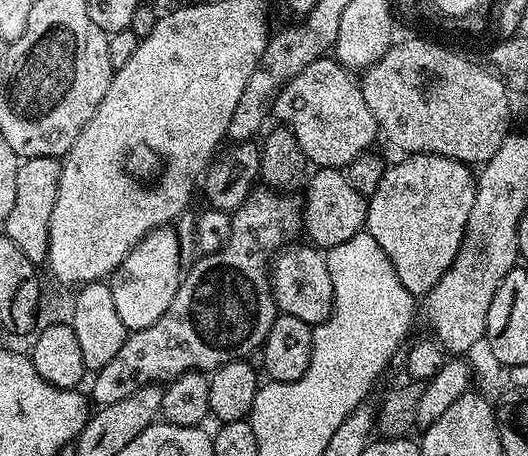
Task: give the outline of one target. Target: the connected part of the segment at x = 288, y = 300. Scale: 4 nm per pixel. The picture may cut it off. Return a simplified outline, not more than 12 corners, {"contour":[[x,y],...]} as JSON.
{"contour":[[291,244],[270,267],[282,313],[312,328],[331,315],[324,251]]}

